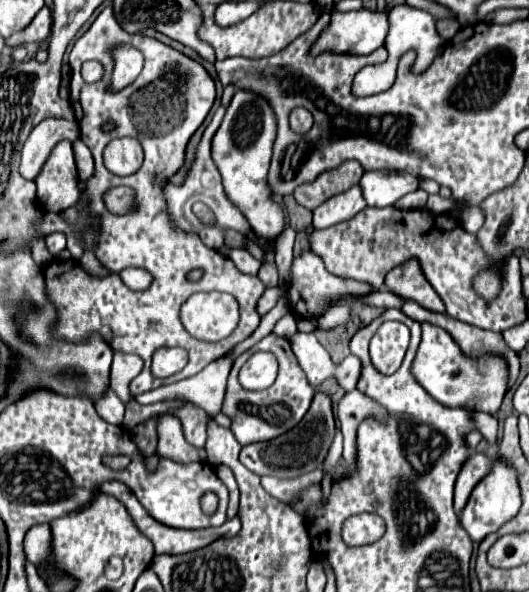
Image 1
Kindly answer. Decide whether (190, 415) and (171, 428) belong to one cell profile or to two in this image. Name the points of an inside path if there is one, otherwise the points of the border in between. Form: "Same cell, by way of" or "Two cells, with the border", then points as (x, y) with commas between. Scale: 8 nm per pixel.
Two cells, with the border (171, 413), (181, 420), (183, 426), (183, 433), (186, 437), (186, 440), (192, 446), (195, 446), (197, 449), (205, 449)

